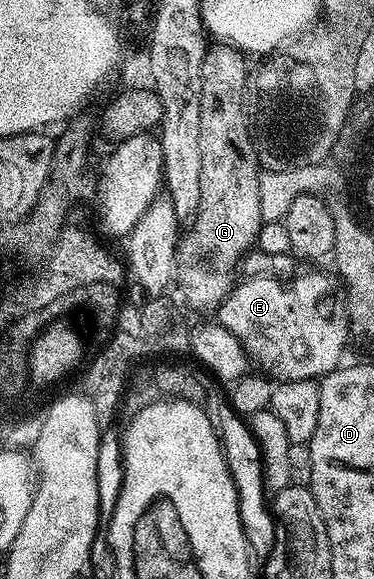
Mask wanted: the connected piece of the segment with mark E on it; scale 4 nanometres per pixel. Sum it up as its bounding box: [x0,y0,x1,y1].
[223,274,350,380]

